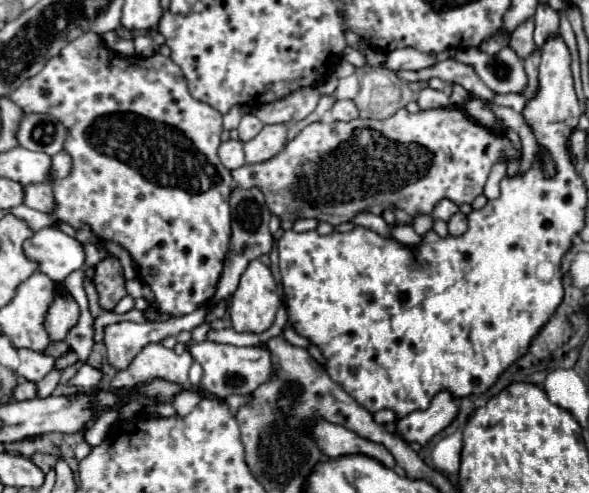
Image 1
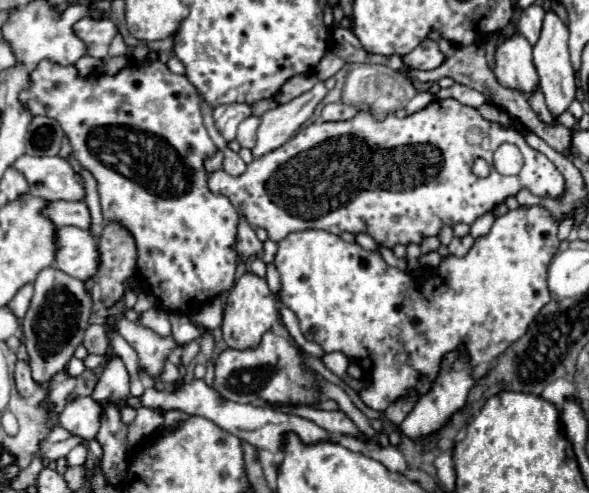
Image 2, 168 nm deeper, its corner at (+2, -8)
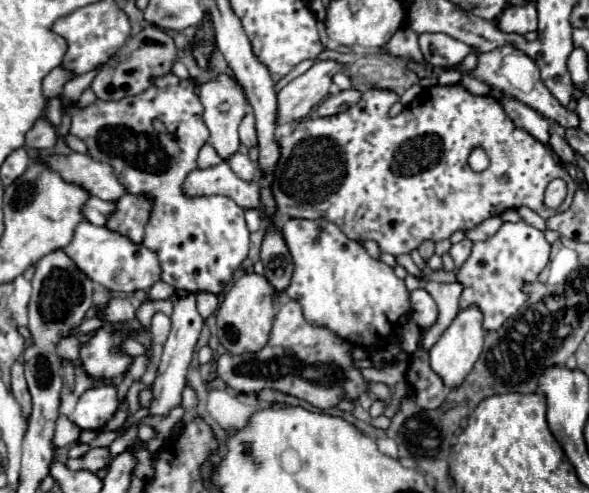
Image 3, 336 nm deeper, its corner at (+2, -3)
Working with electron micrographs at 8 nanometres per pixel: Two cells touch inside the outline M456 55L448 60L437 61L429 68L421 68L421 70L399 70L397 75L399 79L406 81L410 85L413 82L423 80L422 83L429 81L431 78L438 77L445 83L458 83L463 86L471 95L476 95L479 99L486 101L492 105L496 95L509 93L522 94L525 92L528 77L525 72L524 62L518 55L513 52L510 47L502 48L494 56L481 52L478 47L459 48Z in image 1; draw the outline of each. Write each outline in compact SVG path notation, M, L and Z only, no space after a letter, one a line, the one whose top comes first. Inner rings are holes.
M509 46L494 56L481 52L478 47L459 48L455 54L455 60L474 67L479 79L497 95L525 92L528 77L524 62Z
M453 57L441 62L437 61L433 66L421 68L421 70L399 70L397 75L399 79L410 85L414 85L413 82L418 82L418 80L423 80L422 83L425 83L435 77L440 78L447 84L451 82L458 83L471 95L476 95L490 105L492 105L497 95L479 79L474 67L471 67L470 64L459 63L459 60L455 60Z

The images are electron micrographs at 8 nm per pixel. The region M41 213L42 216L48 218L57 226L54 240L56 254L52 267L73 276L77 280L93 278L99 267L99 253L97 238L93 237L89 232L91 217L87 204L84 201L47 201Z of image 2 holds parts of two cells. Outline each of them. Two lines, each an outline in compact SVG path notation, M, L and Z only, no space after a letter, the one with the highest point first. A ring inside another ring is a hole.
M47 201L41 213L42 216L51 220L57 228L73 226L89 230L91 226L90 212L84 201Z
M66 226L57 228L53 268L77 280L93 278L99 267L97 238L89 230Z

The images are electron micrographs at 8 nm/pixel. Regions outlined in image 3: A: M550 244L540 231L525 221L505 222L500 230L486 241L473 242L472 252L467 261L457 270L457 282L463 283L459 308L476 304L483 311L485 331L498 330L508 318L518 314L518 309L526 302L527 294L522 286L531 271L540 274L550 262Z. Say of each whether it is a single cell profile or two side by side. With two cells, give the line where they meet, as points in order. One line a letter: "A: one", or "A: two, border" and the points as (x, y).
A: one

